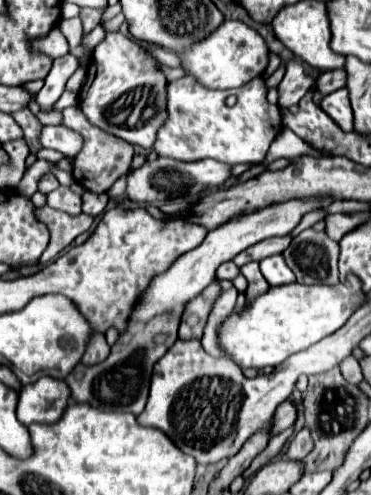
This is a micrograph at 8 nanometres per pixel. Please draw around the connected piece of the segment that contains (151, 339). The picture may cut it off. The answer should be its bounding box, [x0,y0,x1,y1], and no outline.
[64,198,330,414]

